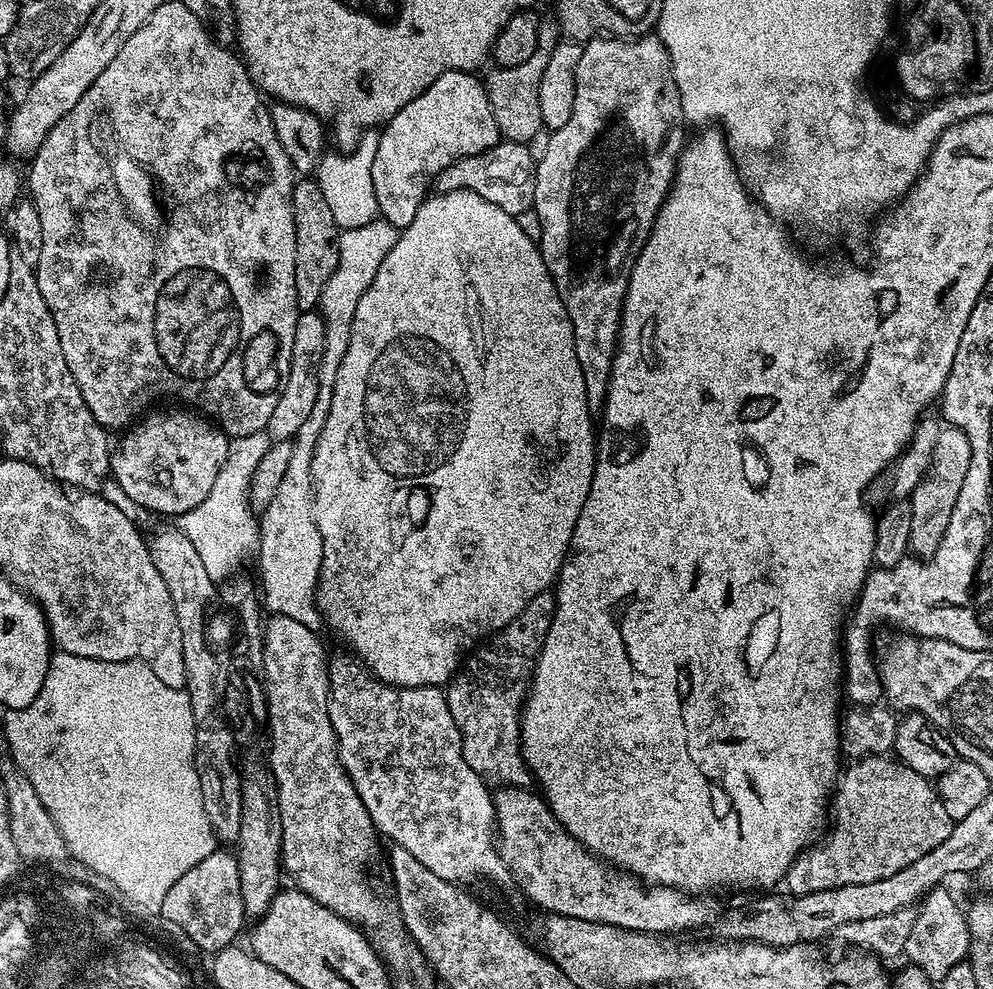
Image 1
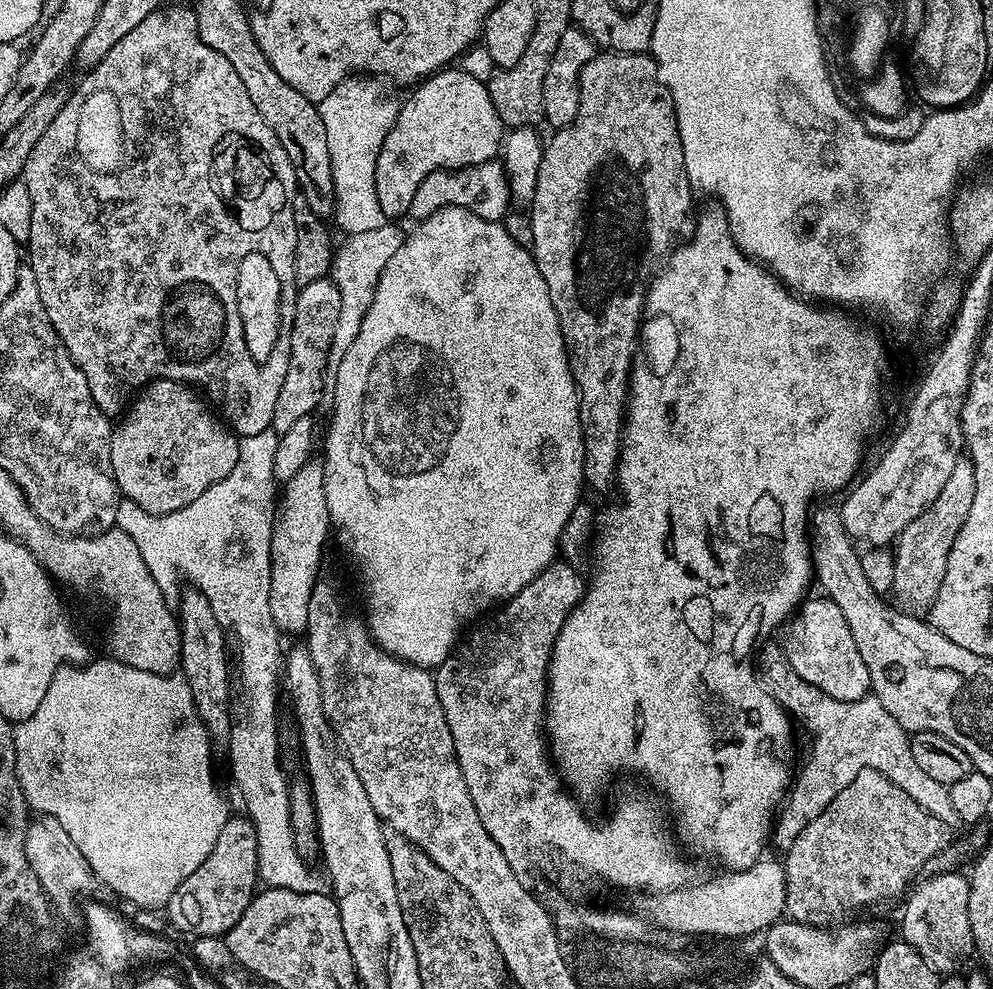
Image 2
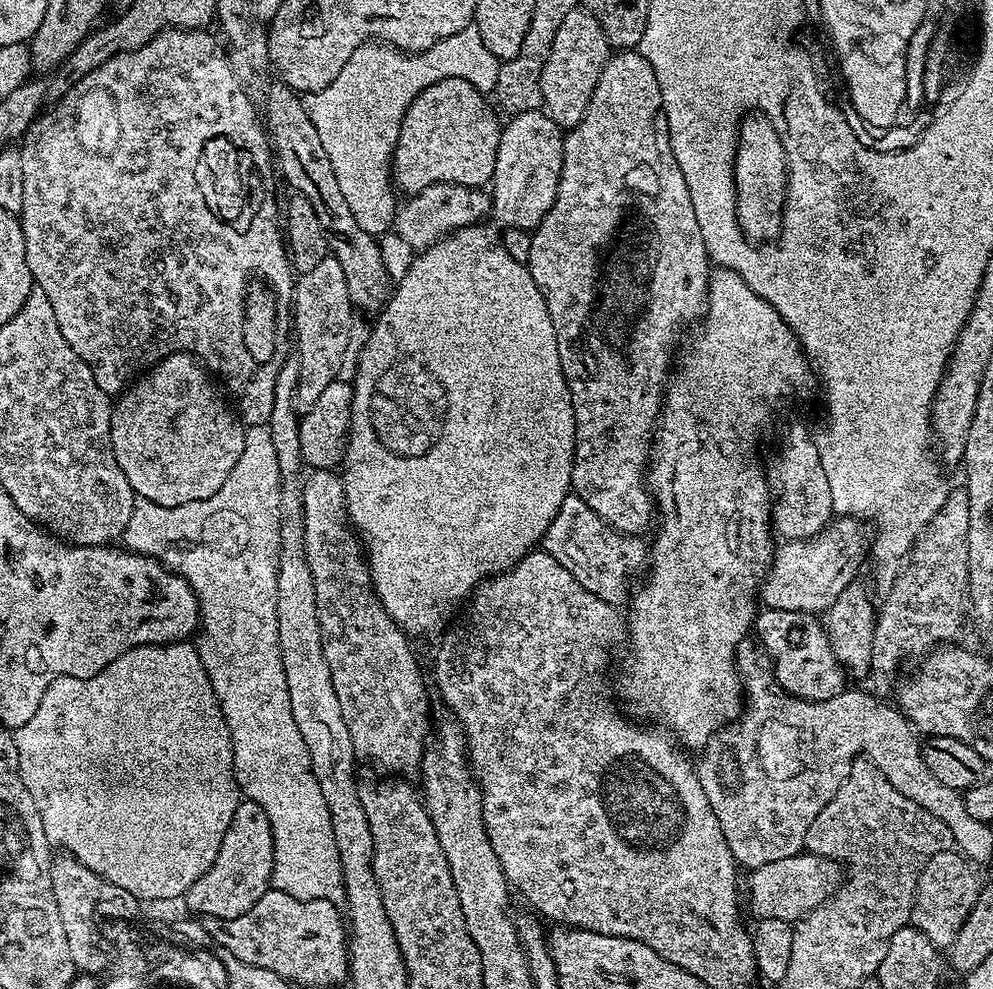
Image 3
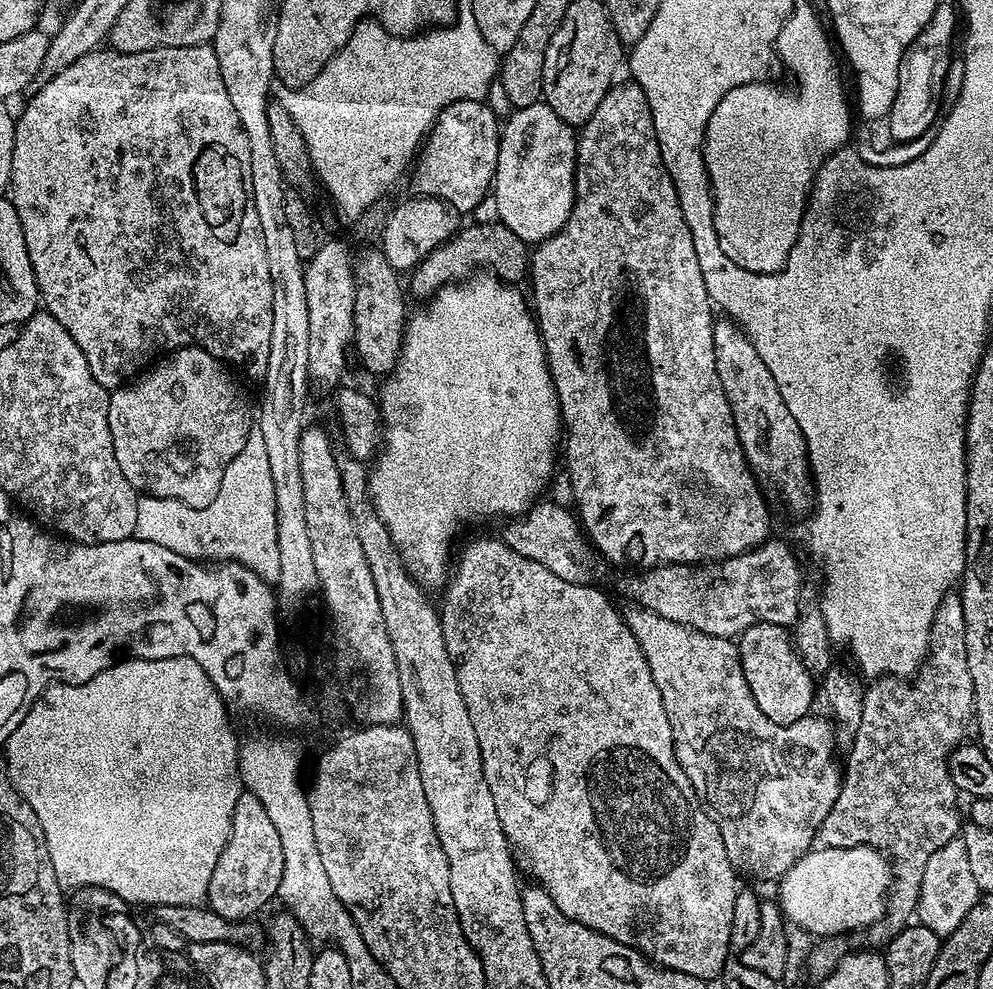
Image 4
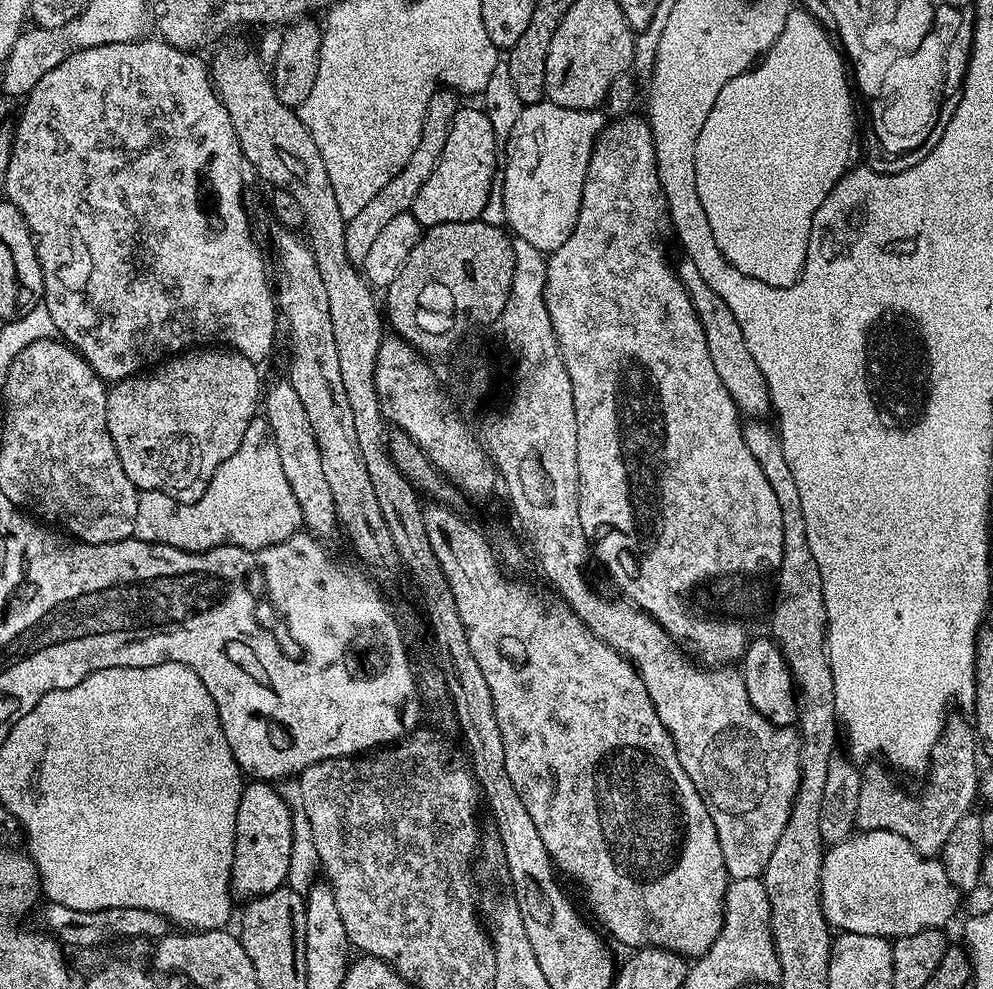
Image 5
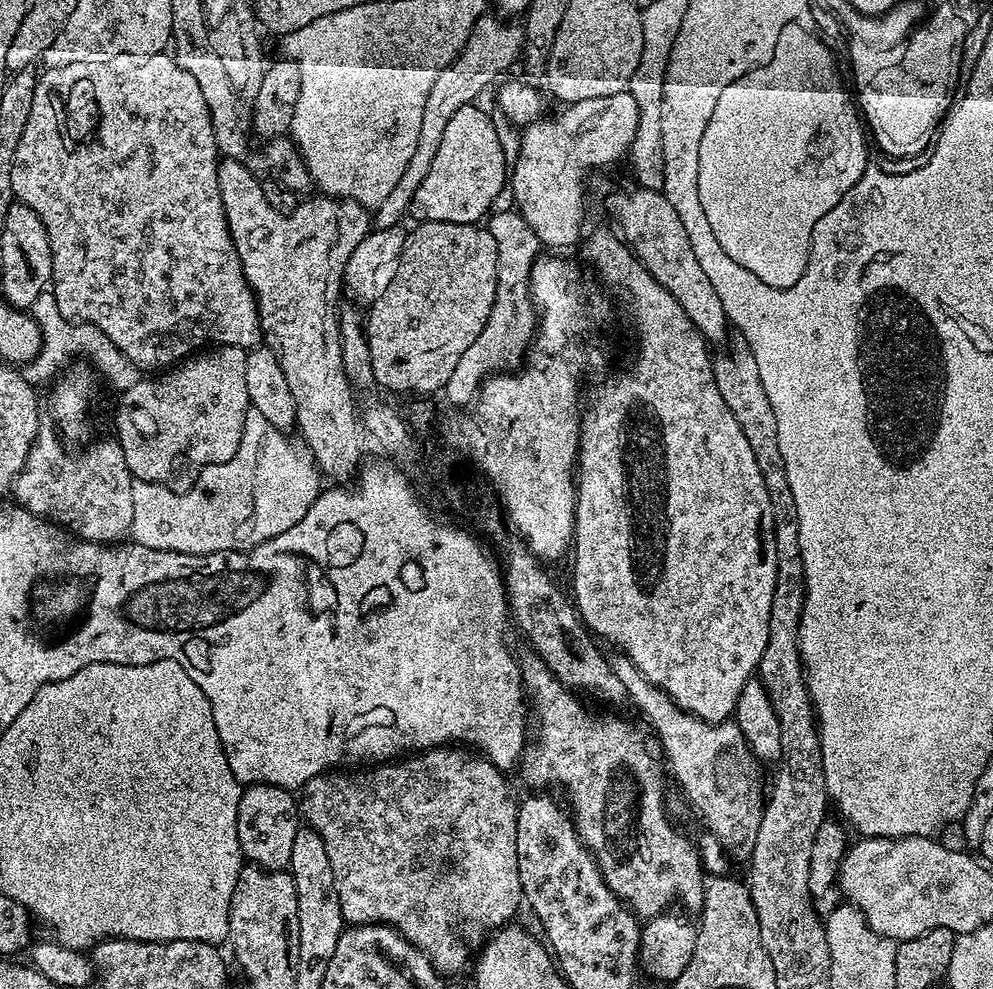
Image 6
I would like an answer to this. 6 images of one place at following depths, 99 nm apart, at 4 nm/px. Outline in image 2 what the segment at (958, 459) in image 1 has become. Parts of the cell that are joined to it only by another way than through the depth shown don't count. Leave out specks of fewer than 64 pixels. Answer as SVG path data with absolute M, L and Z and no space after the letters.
M961 458L954 466L946 486L942 486L942 494L906 526L894 541L896 569L894 570L894 586L892 592L901 600L899 603L908 610L927 610L936 601L938 590L942 586L946 574L946 566L950 552L954 546L958 532L970 514L970 506L974 503L974 465L971 459Z

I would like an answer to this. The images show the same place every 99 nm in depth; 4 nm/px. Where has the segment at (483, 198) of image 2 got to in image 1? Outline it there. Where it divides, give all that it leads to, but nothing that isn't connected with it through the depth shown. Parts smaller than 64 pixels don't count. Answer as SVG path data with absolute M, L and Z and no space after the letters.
M501 139L500 143L495 144L490 150L486 150L485 152L479 152L478 154L474 154L473 156L467 156L466 158L462 158L461 160L456 160L450 166L446 166L446 170L442 170L440 173L436 175L436 179L434 181L434 188L436 192L449 192L450 190L464 190L469 188L470 191L478 193L482 198L486 198L486 202L494 202L494 206L498 206L502 210L506 210L510 213L511 216L515 216L519 214L522 210L526 210L527 208L532 207L532 203L534 202L534 182L536 181L536 160L534 159L534 152L532 156L531 147L528 144L515 144L512 140Z

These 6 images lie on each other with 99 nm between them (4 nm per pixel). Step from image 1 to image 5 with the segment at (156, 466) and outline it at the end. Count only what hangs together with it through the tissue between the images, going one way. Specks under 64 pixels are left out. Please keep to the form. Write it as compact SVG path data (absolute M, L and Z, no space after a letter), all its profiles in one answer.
M177 354L137 375L117 380L108 388L106 422L110 438L114 438L126 478L134 482L136 489L161 492L180 504L193 504L202 498L218 466L242 446L246 426L250 426L261 407L262 383L256 368L257 361L245 356L241 360L220 360L220 366L208 366L208 362L184 362Z

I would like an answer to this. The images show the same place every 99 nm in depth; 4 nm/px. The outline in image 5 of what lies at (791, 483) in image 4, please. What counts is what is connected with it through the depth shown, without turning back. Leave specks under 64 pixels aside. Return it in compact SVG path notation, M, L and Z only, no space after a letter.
M687 258L681 259L681 264L677 263L675 270L682 286L690 294L690 302L694 302L698 320L702 322L702 334L706 334L706 350L710 350L710 362L714 362L714 371L718 373L718 378L722 378L722 386L726 386L741 417L764 418L764 415L769 415L768 383L766 378L762 378L758 362L754 362L750 349L746 347L742 326L738 326L730 306L722 302L722 297L715 290L706 286L706 281L702 279L702 273L694 266L694 262Z

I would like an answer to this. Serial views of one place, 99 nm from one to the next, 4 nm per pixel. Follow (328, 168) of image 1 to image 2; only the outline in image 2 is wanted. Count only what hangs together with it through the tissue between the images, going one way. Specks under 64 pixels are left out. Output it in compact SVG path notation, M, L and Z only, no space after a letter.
M353 74L318 101L322 126L326 126L326 142L330 146L330 166L334 170L334 221L348 236L386 223L382 206L378 206L374 170L378 166L378 150L382 150L382 142L386 142L386 134L390 134L401 106L401 101L388 93L387 86L383 79Z

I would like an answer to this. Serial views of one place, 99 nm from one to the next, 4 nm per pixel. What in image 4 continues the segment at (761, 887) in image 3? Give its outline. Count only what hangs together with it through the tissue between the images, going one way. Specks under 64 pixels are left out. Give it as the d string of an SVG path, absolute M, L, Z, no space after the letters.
M865 844L854 846L853 848L825 848L823 846L813 847L802 858L798 858L789 868L784 871L783 876L779 877L778 885L780 884L780 900L778 899L778 907L784 918L797 928L802 928L809 932L814 938L827 938L839 934L847 933L848 930L854 928L867 929L876 921L883 919L886 911L886 901L888 893L892 887L892 866L887 856L876 848L868 848Z

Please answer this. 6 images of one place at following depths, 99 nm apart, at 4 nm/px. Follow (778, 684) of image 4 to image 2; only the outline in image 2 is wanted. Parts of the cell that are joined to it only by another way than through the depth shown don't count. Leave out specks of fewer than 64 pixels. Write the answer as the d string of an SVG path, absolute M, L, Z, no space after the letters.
M807 599L787 621L782 647L788 655L788 667L796 671L798 678L810 682L810 686L818 686L818 690L830 694L830 698L838 698L838 702L861 700L871 693L872 683L870 670L866 670L862 654L858 654L854 634L850 634L850 626L833 600L812 599Z

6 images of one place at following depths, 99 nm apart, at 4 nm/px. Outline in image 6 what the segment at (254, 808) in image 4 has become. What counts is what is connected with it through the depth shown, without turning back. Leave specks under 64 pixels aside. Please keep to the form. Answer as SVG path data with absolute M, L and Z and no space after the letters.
M249 784L238 802L238 842L245 861L258 868L278 872L288 868L294 850L294 834L302 827L302 808L287 788Z

